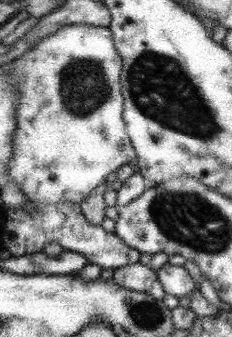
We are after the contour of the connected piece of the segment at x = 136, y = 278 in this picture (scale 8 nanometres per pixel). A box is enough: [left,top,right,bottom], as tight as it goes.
[111,262,166,299]

